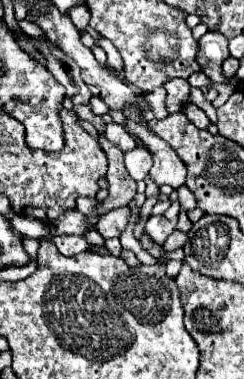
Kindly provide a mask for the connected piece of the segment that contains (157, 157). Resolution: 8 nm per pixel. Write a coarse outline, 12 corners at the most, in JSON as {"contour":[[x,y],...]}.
{"contour":[[134,121],[126,127],[154,157],[150,177],[158,185],[182,187],[186,165],[164,139]]}

